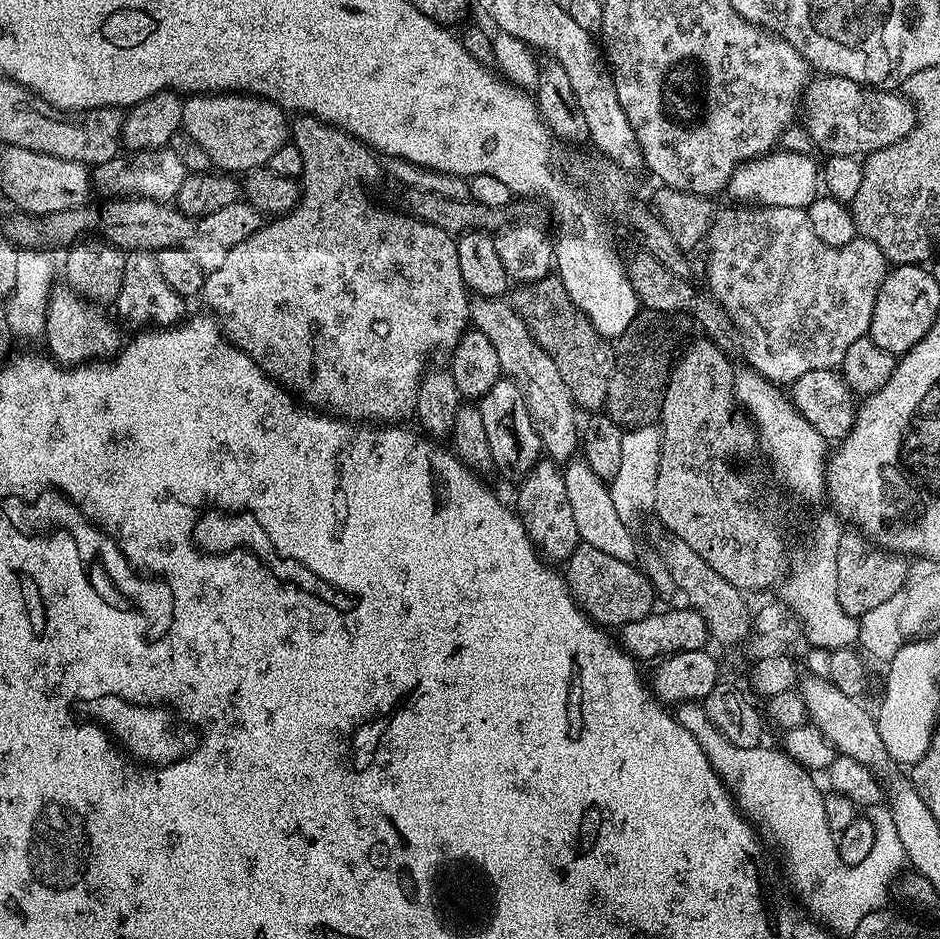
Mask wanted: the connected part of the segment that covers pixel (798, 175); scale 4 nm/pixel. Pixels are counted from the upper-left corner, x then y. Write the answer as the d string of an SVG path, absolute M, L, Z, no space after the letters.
M776 150L767 156L740 164L726 189L735 203L749 207L787 206L807 209L820 192L820 170L814 158L806 154Z

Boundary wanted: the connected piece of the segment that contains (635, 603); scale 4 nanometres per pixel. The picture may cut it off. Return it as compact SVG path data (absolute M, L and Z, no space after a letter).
M582 542L566 561L562 575L568 581L568 589L576 599L576 605L588 615L588 619L616 630L622 624L646 618L657 607L656 589L648 581L647 575L643 571L639 572L636 567L633 562L622 562L622 558L614 558L603 550L594 550L594 546Z

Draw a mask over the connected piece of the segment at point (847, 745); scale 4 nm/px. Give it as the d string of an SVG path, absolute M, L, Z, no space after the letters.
M808 676L805 680L803 677L798 684L799 694L806 702L808 720L836 747L839 755L854 758L854 762L862 762L862 766L873 770L889 767L886 746L882 734L878 734L875 715L871 711L868 713L857 697L842 694L836 684L820 676Z

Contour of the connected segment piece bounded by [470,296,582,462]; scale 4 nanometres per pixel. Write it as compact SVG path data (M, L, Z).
M476 296L470 304L470 320L475 331L486 334L494 351L498 354L501 373L512 380L522 390L522 402L526 402L526 410L530 414L530 422L534 422L534 430L538 434L543 451L557 462L567 462L577 455L581 447L581 429L577 426L578 409L572 392L566 386L558 366L538 346L536 339L530 334L526 322L518 318L507 299L494 296Z

